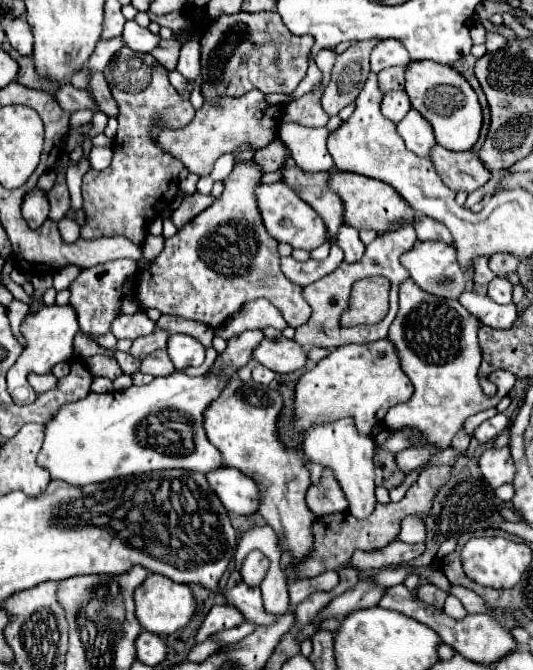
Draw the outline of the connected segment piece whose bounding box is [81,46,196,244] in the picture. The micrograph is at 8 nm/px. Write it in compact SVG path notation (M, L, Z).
M123 46L107 64L105 78L119 106L119 130L111 144L111 166L101 172L89 170L83 176L85 224L81 226L81 238L91 240L103 236L125 236L137 244L143 244L145 230L151 220L157 218L155 214L175 200L173 196L179 192L179 172L183 170L179 160L163 152L151 140L152 126L182 128L191 122L196 111L189 100L177 94L167 80L167 70L155 62L151 54L137 54Z

